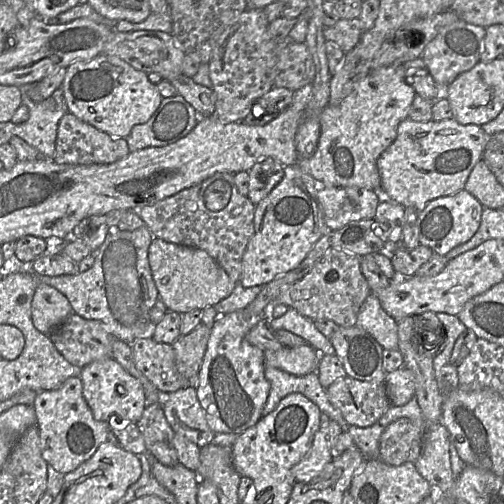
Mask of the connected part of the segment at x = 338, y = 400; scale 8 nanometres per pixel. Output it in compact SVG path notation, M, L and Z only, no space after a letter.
M348 375L333 382L326 392L345 421L361 428L377 423L392 406L384 383L362 381Z

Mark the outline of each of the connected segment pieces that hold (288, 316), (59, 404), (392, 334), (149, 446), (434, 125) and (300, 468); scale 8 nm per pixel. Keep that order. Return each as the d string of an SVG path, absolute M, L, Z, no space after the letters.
M289 307L286 313L278 318L264 320L272 331L284 329L303 338L320 355L336 355L330 339L315 327L314 320L301 315L292 307Z
M79 377L68 378L60 387L37 393L33 408L44 460L56 471L66 474L88 460L100 444L108 440L108 422L94 418L83 393Z
M374 292L362 304L355 326L369 333L384 349L398 349L397 322L382 308Z
M148 402L136 426L143 435L147 453L164 465L179 463L173 445L175 432L159 402Z
M406 118L397 128L395 140L377 160L382 197L421 212L430 201L464 189L469 174L482 160L489 136L481 126L462 125L454 118L427 122Z
M332 420L325 427L320 426L313 438L310 449L293 468L295 483L308 482L323 471L326 465L333 460L333 441L342 432L340 425Z

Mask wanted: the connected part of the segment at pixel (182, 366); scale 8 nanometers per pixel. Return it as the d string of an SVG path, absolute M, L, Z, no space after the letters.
M201 323L172 344L177 369L183 376L191 377L199 373L210 334L211 328Z

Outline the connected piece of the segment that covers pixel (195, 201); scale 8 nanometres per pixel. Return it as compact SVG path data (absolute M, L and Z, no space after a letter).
M222 172L173 196L145 206L136 213L153 237L206 251L231 280L238 283L242 272L242 256L253 234L255 206L239 193L234 182L234 173Z

